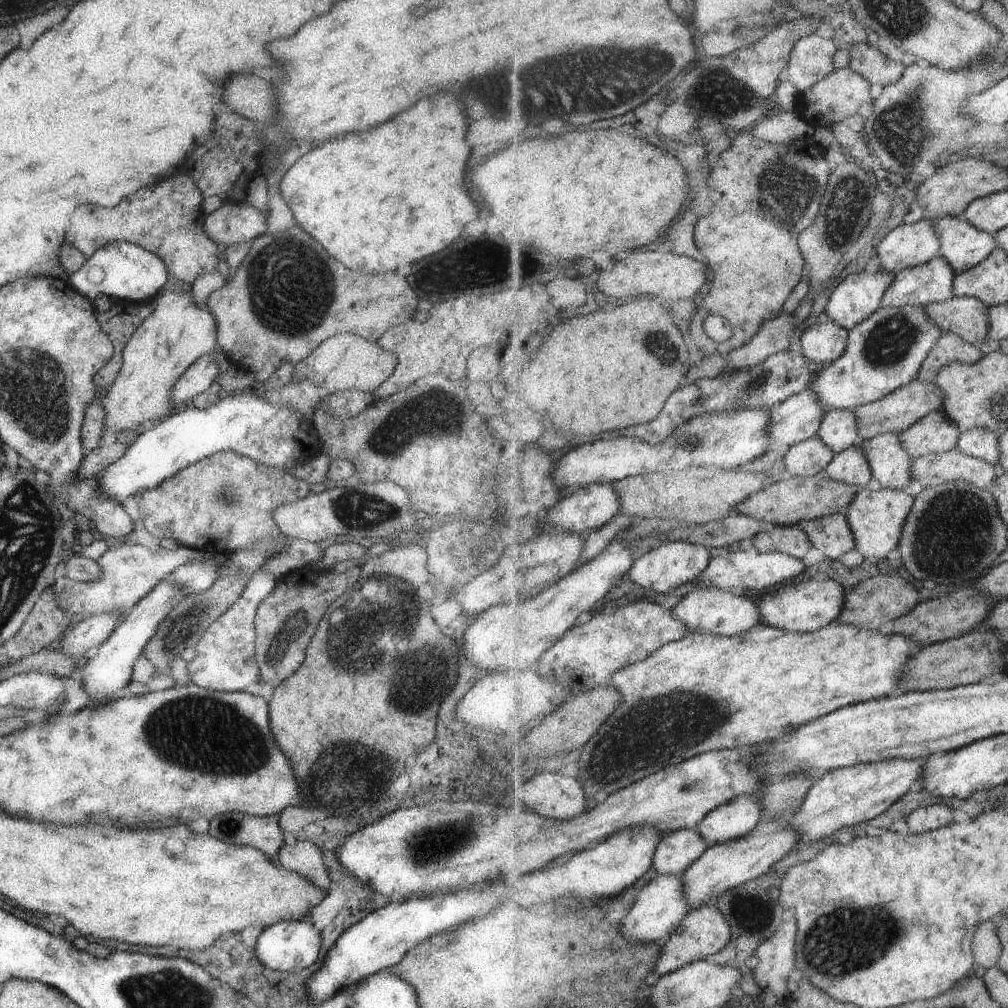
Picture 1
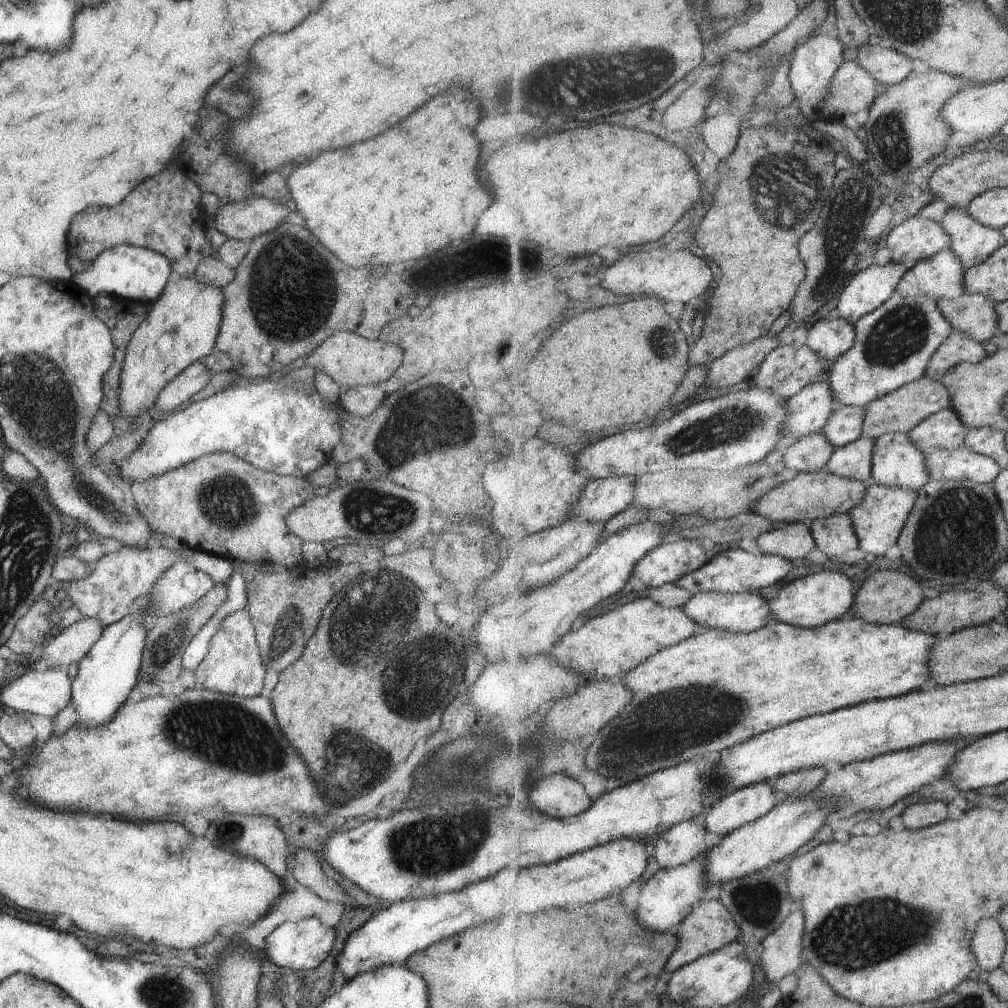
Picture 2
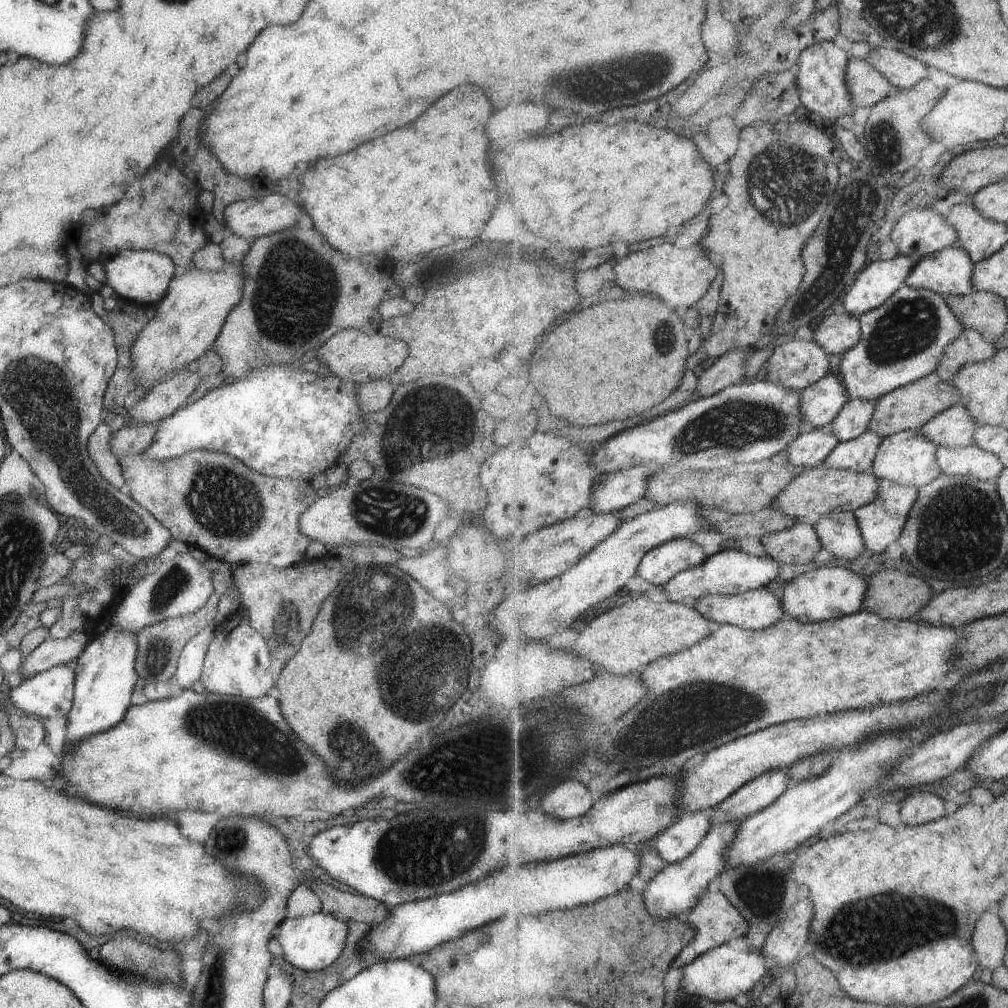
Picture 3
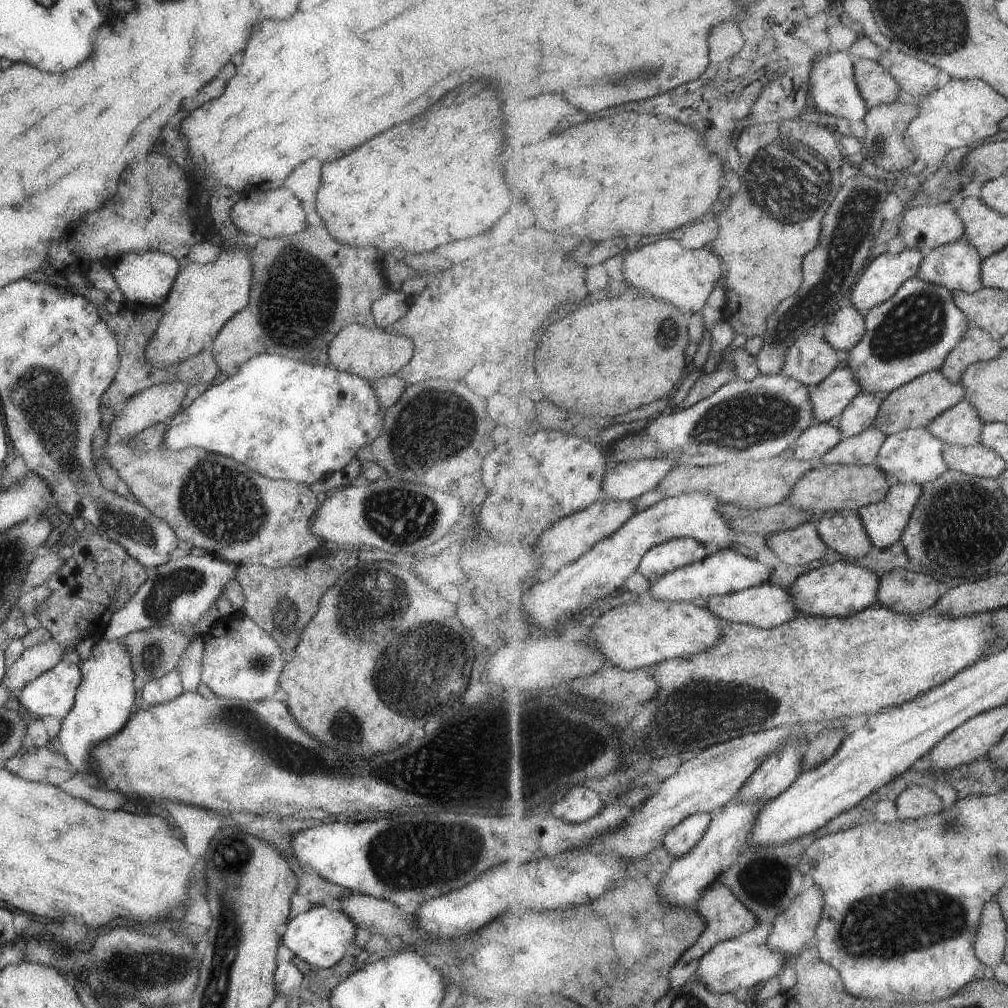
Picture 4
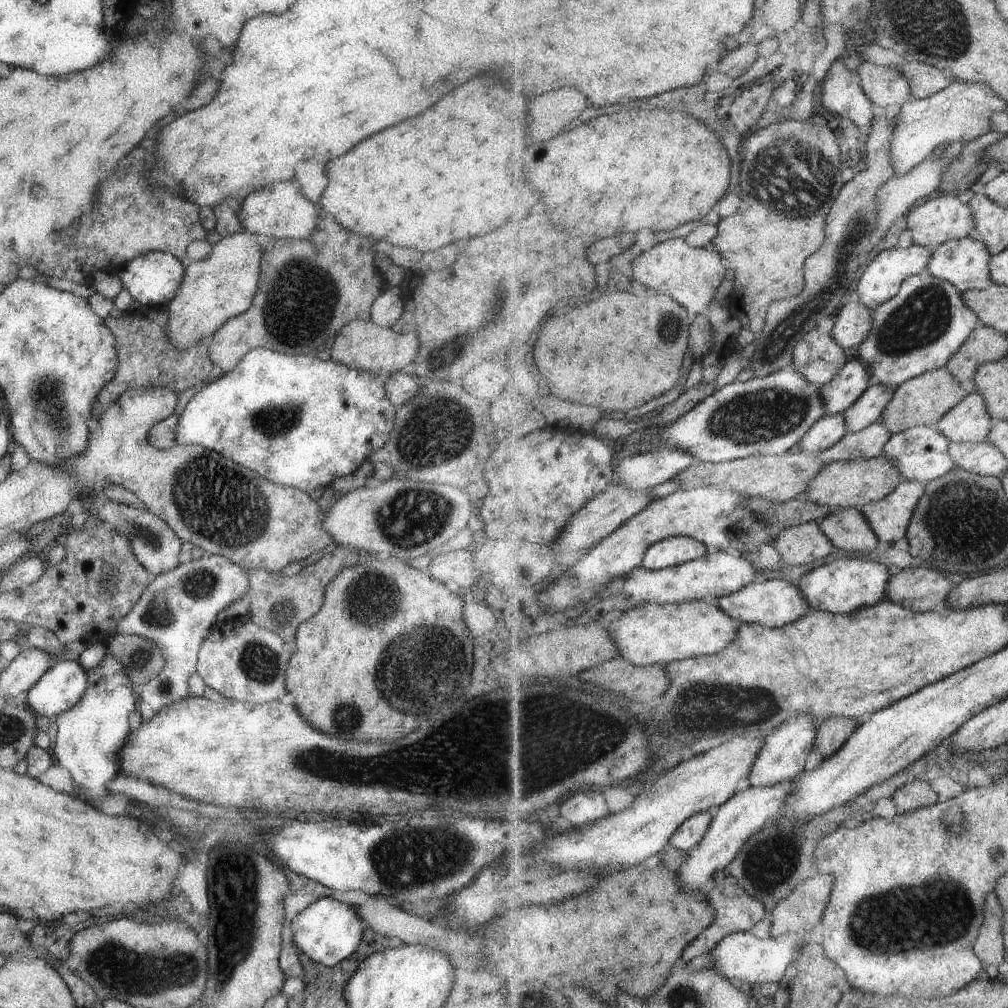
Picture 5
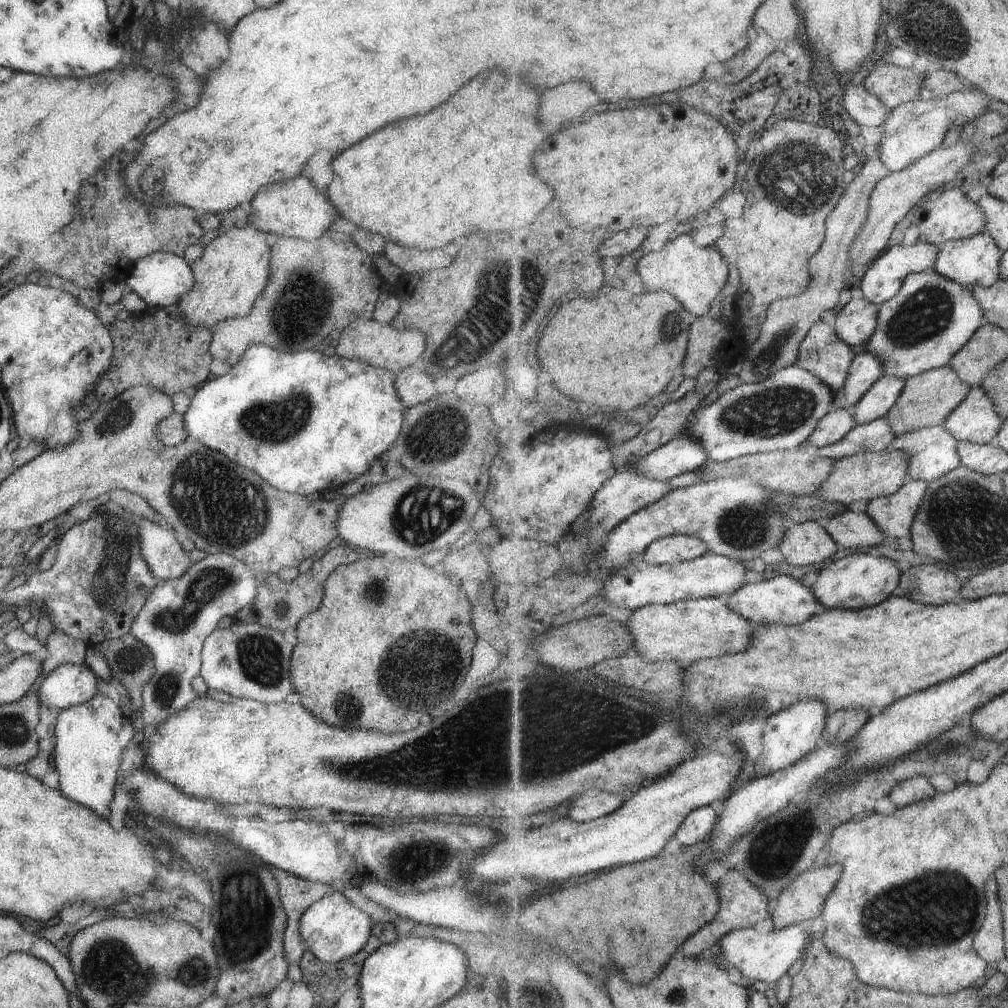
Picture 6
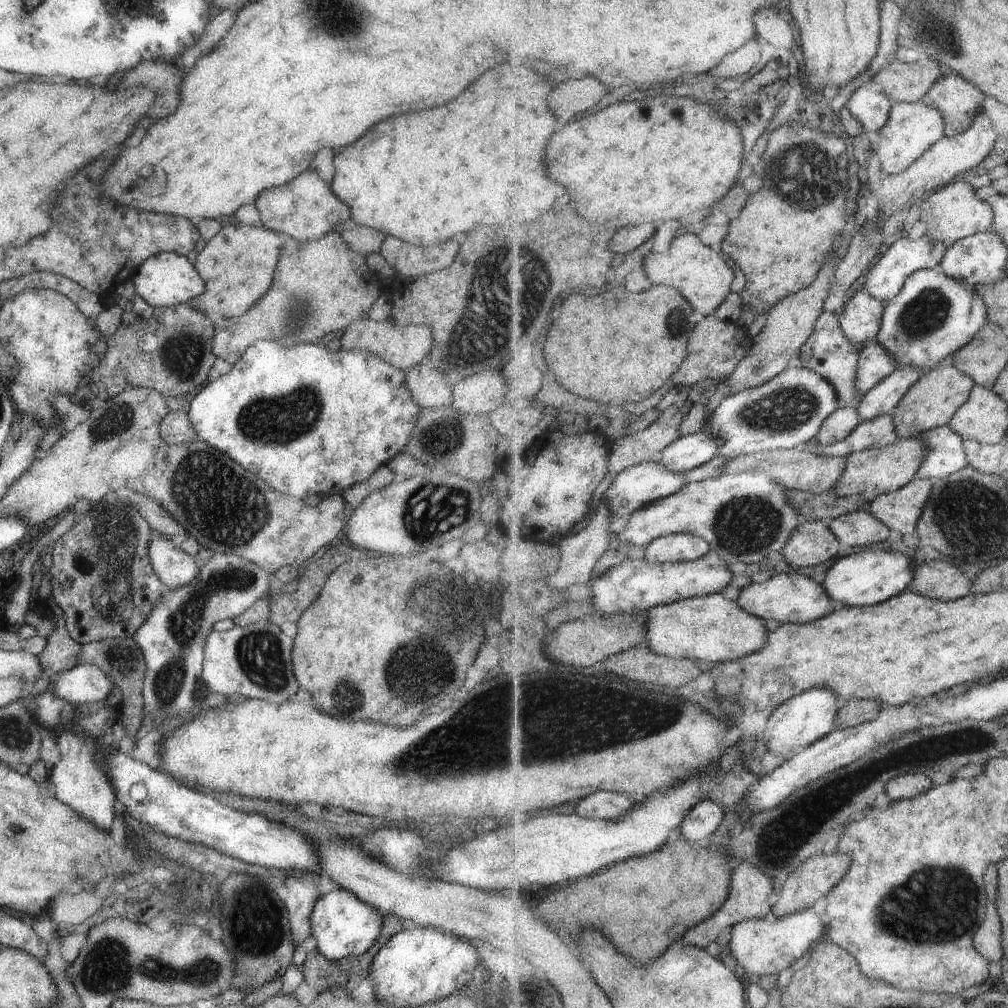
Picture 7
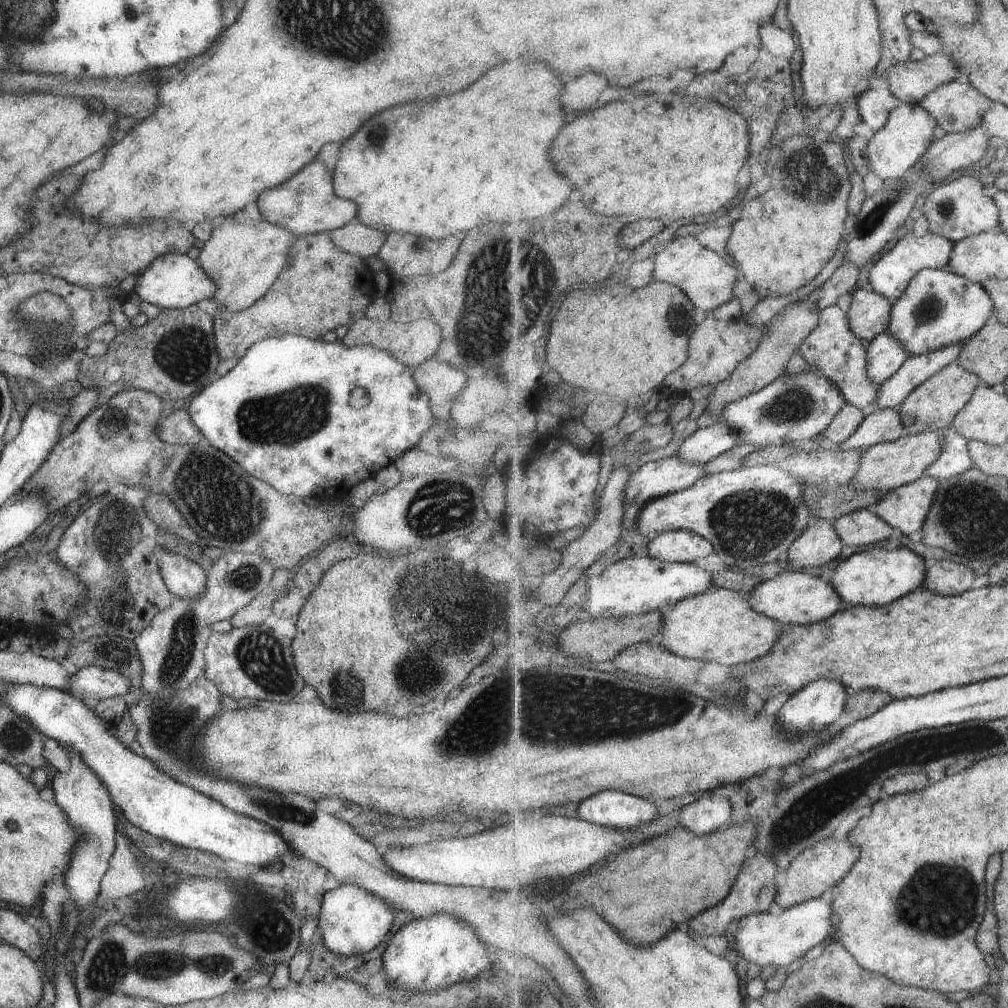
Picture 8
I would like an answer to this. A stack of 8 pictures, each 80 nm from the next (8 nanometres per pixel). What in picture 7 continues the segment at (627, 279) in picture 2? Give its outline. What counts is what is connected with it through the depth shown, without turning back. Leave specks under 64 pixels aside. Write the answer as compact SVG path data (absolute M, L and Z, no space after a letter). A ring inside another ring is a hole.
M685 233L673 241L667 253L646 250L639 258L646 268L647 276L653 285L665 285L676 288L703 316L711 315L725 300L732 288L736 274L727 266L724 255L705 246L698 235Z

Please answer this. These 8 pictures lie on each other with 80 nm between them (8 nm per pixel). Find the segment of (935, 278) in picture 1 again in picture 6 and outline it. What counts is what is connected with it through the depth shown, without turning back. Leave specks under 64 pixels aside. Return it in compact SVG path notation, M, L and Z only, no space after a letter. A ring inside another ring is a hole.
M979 233L969 238L947 241L939 248L940 256L937 257L934 271L945 275L953 282L961 283L961 286L968 288L975 285L989 288L996 285L997 281L1001 279L1000 260L1004 256L1004 251L989 233Z

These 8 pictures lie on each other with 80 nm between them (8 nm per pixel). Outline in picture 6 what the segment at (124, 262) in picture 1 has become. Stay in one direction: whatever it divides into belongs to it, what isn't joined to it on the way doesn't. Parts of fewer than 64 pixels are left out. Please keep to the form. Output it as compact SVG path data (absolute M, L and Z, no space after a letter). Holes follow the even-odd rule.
M155 251L143 258L137 259L123 282L141 298L146 306L159 308L175 305L181 295L184 295L193 288L194 278L191 274L191 269L185 263L183 257Z

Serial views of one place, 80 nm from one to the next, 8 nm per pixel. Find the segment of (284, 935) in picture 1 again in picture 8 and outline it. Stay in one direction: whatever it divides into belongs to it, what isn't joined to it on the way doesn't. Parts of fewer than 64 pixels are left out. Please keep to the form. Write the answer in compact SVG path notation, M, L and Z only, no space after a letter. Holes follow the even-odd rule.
M339 885L334 889L324 891L321 894L320 904L316 920L316 928L319 928L320 940L330 953L337 956L358 955L370 951L383 937L385 937L393 920L395 909L385 904L381 899L373 896L366 890L361 890L356 886Z

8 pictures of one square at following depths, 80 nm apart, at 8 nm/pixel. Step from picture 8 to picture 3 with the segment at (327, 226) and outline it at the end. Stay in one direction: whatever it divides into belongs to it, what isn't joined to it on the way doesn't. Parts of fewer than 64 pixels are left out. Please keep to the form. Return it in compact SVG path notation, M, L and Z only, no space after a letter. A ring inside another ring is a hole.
M275 193L247 198L233 202L223 210L223 227L227 233L244 240L257 239L295 227L300 208L293 200Z

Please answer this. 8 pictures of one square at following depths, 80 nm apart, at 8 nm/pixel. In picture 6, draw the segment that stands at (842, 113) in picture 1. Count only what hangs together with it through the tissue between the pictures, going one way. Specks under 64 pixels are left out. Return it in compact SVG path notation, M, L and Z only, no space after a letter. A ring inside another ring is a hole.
M877 63L862 85L888 108L894 109L918 98L925 77L926 72L914 68Z

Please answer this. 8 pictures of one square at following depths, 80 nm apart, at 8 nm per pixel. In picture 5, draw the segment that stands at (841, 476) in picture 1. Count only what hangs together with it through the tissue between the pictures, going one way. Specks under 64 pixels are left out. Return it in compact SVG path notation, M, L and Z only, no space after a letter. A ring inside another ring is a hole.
M883 422L873 423L865 430L847 433L830 449L819 452L818 456L825 465L839 461L856 461L859 459L874 459L884 452L884 446L892 434Z

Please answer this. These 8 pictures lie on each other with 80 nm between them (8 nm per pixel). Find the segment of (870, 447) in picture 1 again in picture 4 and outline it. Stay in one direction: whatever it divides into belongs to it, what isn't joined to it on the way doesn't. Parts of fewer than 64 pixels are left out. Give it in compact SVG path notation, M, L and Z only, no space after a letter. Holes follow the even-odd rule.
M925 427L906 429L887 438L875 466L885 475L894 476L900 483L916 483L923 486L929 481L937 481L948 473L949 466L944 460L945 448L946 444L930 434Z

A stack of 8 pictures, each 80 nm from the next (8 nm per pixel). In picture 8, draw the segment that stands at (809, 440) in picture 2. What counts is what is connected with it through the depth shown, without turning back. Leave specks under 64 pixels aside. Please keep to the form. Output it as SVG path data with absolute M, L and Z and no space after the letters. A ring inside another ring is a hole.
M846 404L840 408L823 436L835 444L844 443L857 432L857 429L863 424L867 413L866 410L862 410L858 406Z

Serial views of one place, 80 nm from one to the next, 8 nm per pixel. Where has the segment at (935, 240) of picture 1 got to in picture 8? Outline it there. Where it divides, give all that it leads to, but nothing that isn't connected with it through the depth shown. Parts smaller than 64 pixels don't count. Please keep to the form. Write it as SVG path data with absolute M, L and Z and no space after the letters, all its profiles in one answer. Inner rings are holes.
M980 174L954 176L949 182L943 182L929 194L923 206L923 213L929 224L929 232L944 236L955 244L971 235L1000 228L1000 208L993 197L985 194L985 188L979 179L981 180Z

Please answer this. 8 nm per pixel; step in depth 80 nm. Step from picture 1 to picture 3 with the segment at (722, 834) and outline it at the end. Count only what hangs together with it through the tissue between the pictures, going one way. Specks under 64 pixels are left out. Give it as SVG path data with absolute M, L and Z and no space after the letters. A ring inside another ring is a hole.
M791 766L769 770L762 776L747 782L736 794L729 796L721 806L717 806L711 822L723 824L731 820L744 821L751 814L757 814L774 804L794 785L794 779L789 778Z

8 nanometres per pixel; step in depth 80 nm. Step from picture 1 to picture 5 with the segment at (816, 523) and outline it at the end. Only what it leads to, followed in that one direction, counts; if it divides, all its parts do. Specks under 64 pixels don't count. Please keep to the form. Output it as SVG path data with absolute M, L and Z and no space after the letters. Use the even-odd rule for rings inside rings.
M853 507L833 509L818 523L823 534L837 548L851 554L852 552L873 552L881 543L865 515Z

